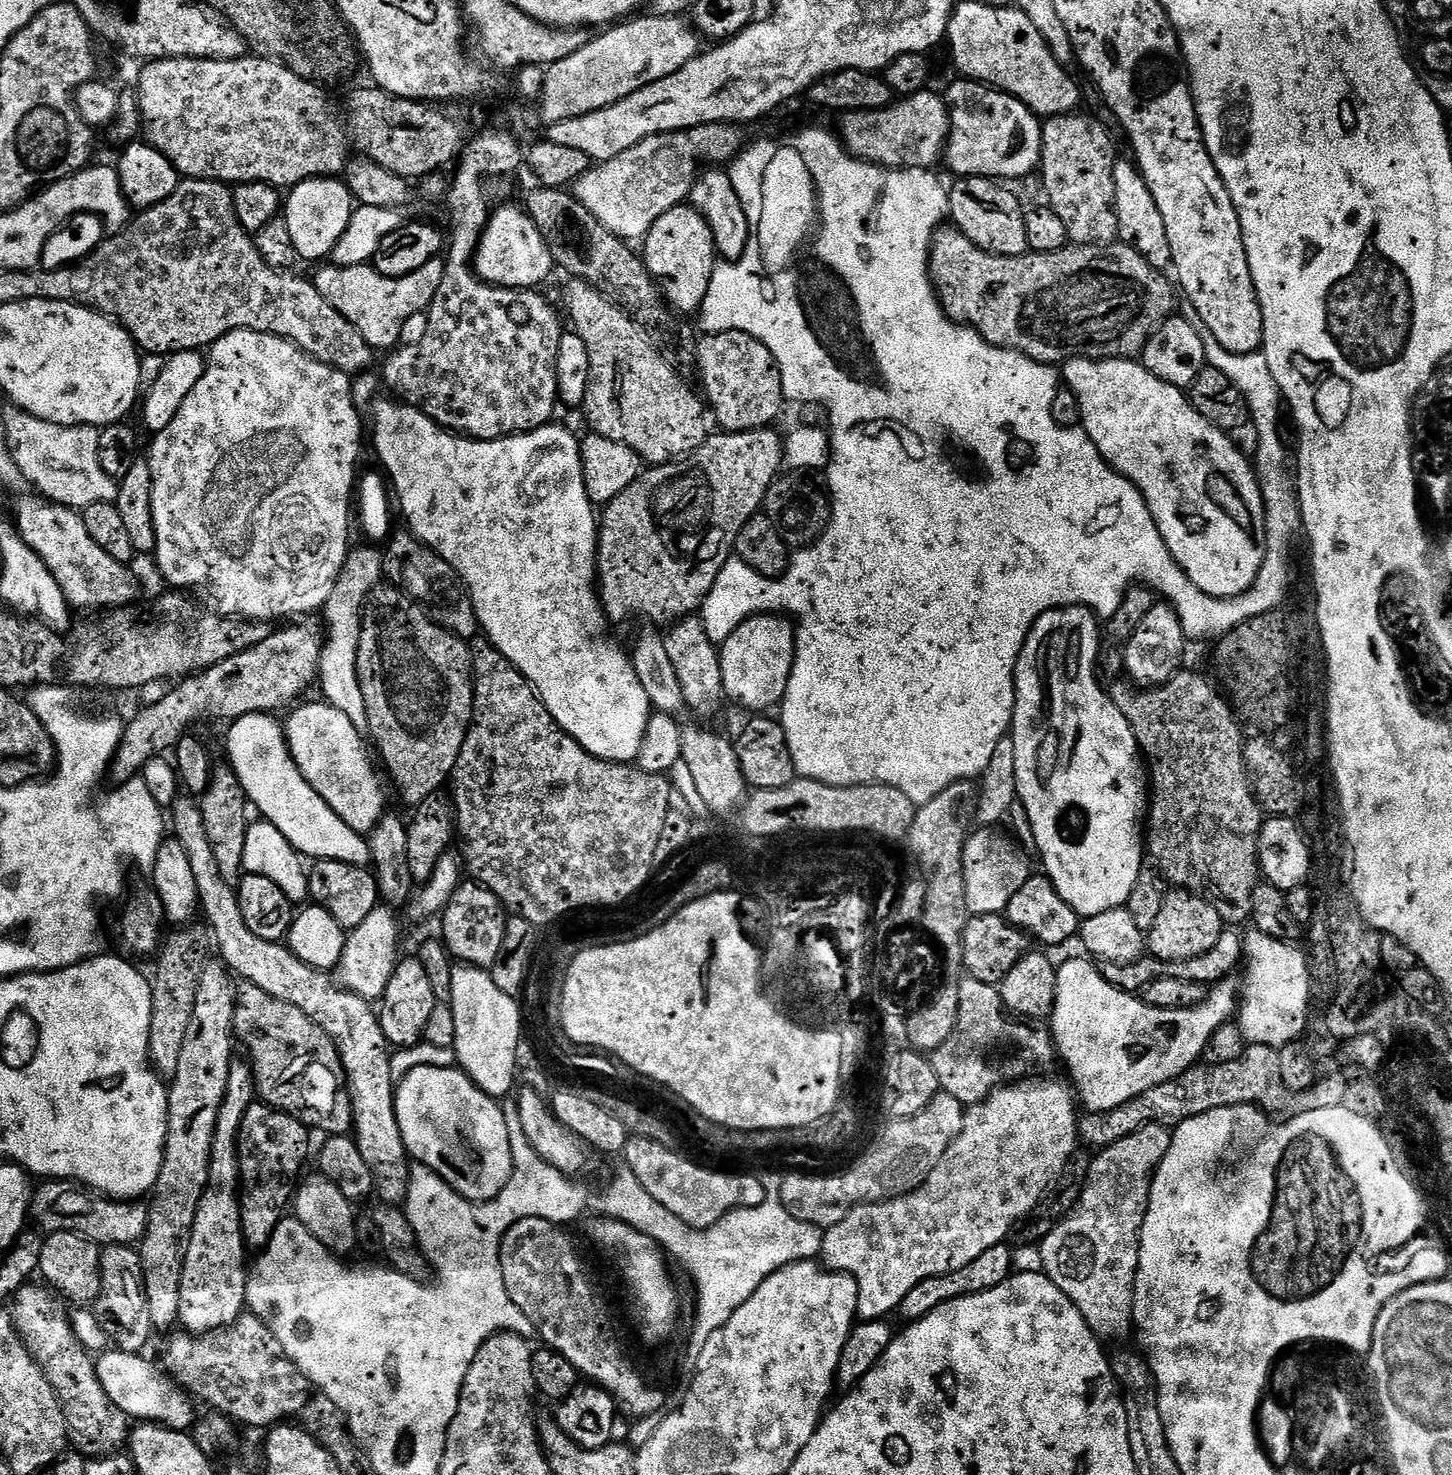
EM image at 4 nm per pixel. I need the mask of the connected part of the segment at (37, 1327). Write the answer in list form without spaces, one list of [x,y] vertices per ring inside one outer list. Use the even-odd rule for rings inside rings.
[[[36,1282],[25,1283],[15,1293],[16,1309],[11,1309],[10,1315],[21,1343],[44,1369],[44,1377],[48,1379],[56,1403],[60,1405],[68,1439],[85,1458],[101,1458],[119,1453],[127,1445],[130,1435],[128,1415],[106,1396],[106,1391],[96,1377],[93,1357],[78,1342],[69,1317],[60,1313],[61,1301],[47,1287],[32,1283]]]

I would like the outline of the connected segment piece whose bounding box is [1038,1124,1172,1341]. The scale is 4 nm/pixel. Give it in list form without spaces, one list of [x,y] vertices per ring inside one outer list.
[[[1147,1124],[1145,1128],[1140,1128],[1134,1134],[1130,1134],[1126,1138],[1122,1138],[1122,1142],[1114,1142],[1109,1144],[1107,1148],[1099,1153],[1100,1156],[1091,1161],[1089,1166],[1088,1179],[1085,1181],[1083,1188],[1079,1191],[1079,1197],[1075,1201],[1073,1211],[1066,1215],[1057,1223],[1056,1227],[1047,1237],[1038,1244],[1042,1262],[1044,1263],[1043,1273],[1051,1278],[1054,1286],[1058,1286],[1058,1290],[1062,1290],[1062,1294],[1066,1294],[1066,1298],[1070,1298],[1070,1302],[1074,1302],[1074,1306],[1078,1306],[1078,1310],[1082,1314],[1082,1318],[1086,1318],[1086,1322],[1092,1327],[1093,1332],[1097,1336],[1108,1340],[1120,1340],[1124,1335],[1133,1331],[1132,1323],[1132,1307],[1134,1306],[1134,1286],[1136,1285],[1136,1271],[1138,1270],[1138,1258],[1140,1257],[1140,1231],[1142,1230],[1142,1222],[1144,1215],[1148,1209],[1148,1195],[1152,1189],[1152,1176],[1156,1173],[1156,1167],[1162,1162],[1162,1158],[1166,1158],[1166,1150],[1170,1150],[1170,1142],[1172,1141],[1172,1132],[1167,1128],[1163,1128],[1161,1124]]]

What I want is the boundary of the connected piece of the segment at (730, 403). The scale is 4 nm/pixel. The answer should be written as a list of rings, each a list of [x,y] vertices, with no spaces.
[[[739,330],[710,332],[699,337],[696,345],[695,371],[700,371],[700,384],[704,387],[703,399],[707,407],[716,415],[719,427],[725,432],[749,432],[755,428],[766,428],[775,425],[780,411],[786,407],[782,390],[782,374],[778,370],[778,362],[758,338]]]

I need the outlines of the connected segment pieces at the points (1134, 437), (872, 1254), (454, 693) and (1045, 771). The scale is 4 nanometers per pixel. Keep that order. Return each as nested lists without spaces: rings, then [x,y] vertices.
[[[1077,358],[1065,360],[1062,365],[1062,371],[1064,371],[1063,383],[1072,391],[1074,398],[1078,400],[1080,423],[1084,433],[1092,439],[1094,446],[1098,446],[1098,450],[1106,463],[1111,464],[1116,471],[1121,472],[1144,496],[1144,501],[1148,503],[1150,514],[1154,518],[1154,522],[1158,526],[1158,530],[1162,534],[1170,554],[1176,560],[1179,568],[1190,578],[1190,582],[1194,582],[1194,586],[1198,586],[1198,590],[1221,598],[1225,596],[1241,596],[1246,590],[1250,590],[1250,586],[1258,578],[1260,568],[1264,565],[1264,550],[1266,547],[1264,499],[1262,498],[1262,490],[1256,477],[1253,461],[1249,457],[1247,460],[1236,449],[1236,444],[1232,441],[1233,437],[1225,432],[1224,429],[1214,426],[1206,418],[1202,418],[1202,414],[1198,414],[1198,410],[1192,405],[1191,399],[1181,389],[1160,381],[1150,370],[1144,368],[1143,364],[1135,359],[1082,360]]]
[[[1025,1078],[1016,1081],[1015,1084],[1005,1084],[997,1088],[991,1096],[987,1096],[981,1104],[973,1104],[965,1111],[962,1122],[962,1134],[954,1138],[950,1150],[942,1154],[938,1166],[930,1170],[926,1182],[918,1190],[914,1190],[905,1196],[899,1196],[893,1200],[883,1200],[881,1204],[862,1204],[855,1208],[849,1216],[842,1218],[834,1227],[824,1232],[824,1241],[820,1247],[820,1256],[825,1268],[830,1272],[844,1272],[852,1276],[858,1282],[858,1310],[857,1317],[860,1320],[878,1320],[887,1317],[887,1312],[895,1313],[900,1303],[918,1286],[918,1282],[926,1282],[926,1278],[934,1278],[938,1274],[946,1274],[950,1270],[962,1270],[962,1266],[974,1262],[978,1254],[986,1254],[990,1246],[998,1246],[1009,1239],[1012,1229],[1024,1216],[1028,1216],[1038,1207],[1041,1201],[1049,1194],[1048,1187],[1055,1185],[1063,1174],[1063,1168],[1068,1160],[1073,1159],[1078,1148],[1078,1115],[1076,1116],[1077,1105],[1074,1103],[1073,1093],[1067,1083],[1059,1084],[1056,1080],[1036,1080],[1037,1078]]]
[[[377,586],[373,589],[371,596],[364,604],[363,616],[361,618],[361,636],[357,650],[357,672],[358,682],[362,686],[363,697],[366,700],[366,717],[369,719],[367,735],[372,736],[376,743],[376,748],[380,751],[380,756],[384,759],[384,764],[388,767],[388,772],[397,780],[396,788],[400,791],[400,796],[409,806],[417,806],[426,798],[437,795],[441,791],[440,787],[449,783],[454,766],[458,762],[458,754],[466,742],[468,728],[472,724],[472,650],[465,641],[459,640],[454,634],[450,634],[441,624],[436,623],[428,615],[424,605],[417,604],[412,597],[400,591],[395,586]]]
[[[1083,606],[1075,608],[1050,608],[1043,612],[1032,624],[1030,634],[1020,651],[1020,657],[1016,663],[1016,701],[1014,702],[1014,714],[1010,737],[1014,742],[1014,767],[1017,774],[1016,795],[1018,804],[1024,807],[1028,815],[1028,824],[1032,827],[1032,840],[1040,851],[1040,860],[1044,863],[1043,875],[1051,880],[1058,894],[1081,918],[1087,918],[1094,914],[1106,914],[1106,910],[1125,907],[1130,898],[1130,890],[1134,890],[1134,882],[1138,882],[1140,869],[1146,864],[1146,832],[1142,827],[1142,821],[1146,816],[1146,809],[1150,803],[1150,792],[1146,787],[1146,772],[1142,767],[1141,750],[1136,745],[1134,730],[1130,730],[1130,722],[1119,710],[1111,698],[1093,699],[1088,693],[1086,678],[1091,677],[1096,671],[1096,655],[1100,652],[1100,638],[1102,628],[1098,624],[1097,617],[1092,609]]]

